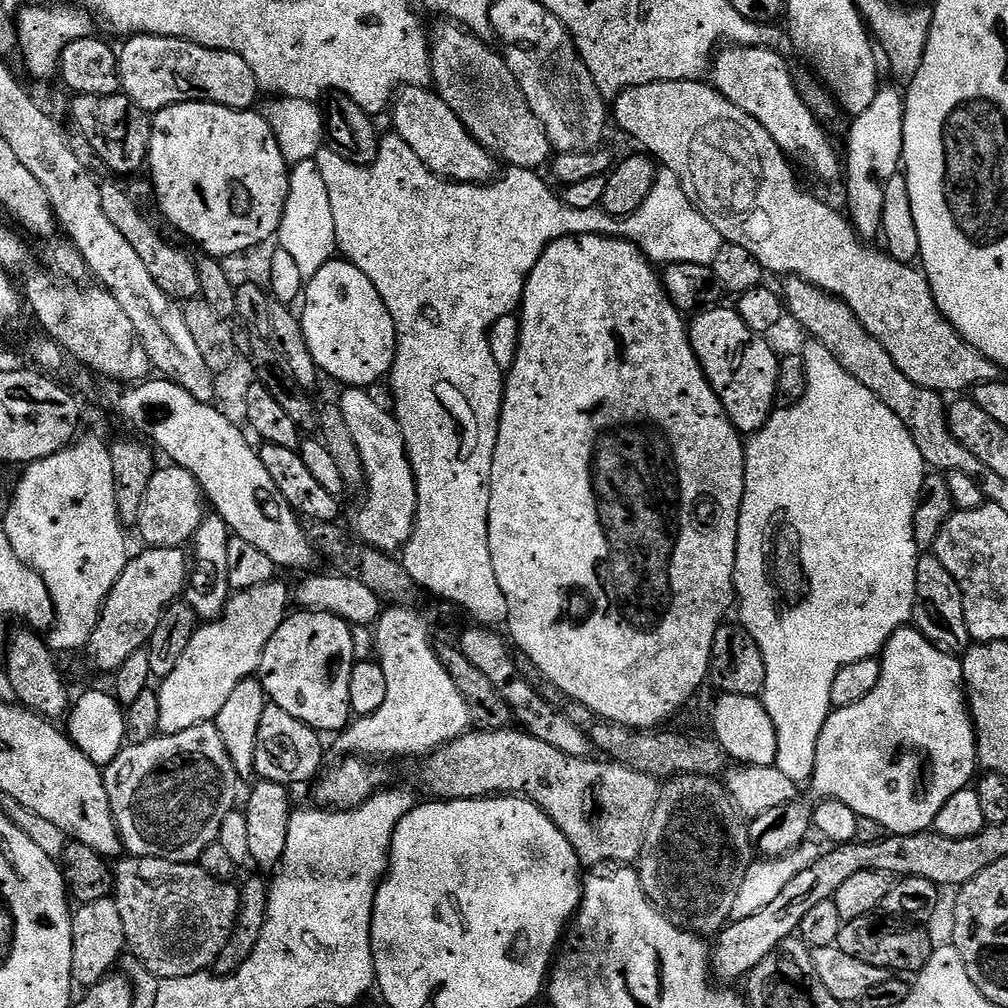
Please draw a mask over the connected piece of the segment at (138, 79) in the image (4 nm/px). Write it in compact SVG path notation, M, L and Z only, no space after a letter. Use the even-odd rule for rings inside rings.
M132 34L125 40L128 41L118 48L120 86L123 95L128 96L130 102L134 102L134 106L138 106L144 112L155 114L179 104L217 104L248 110L257 103L256 95L261 95L262 89L254 78L254 70L250 70L246 61L238 58L238 54L223 52L220 48L207 48L195 44L193 40L179 40L173 36Z

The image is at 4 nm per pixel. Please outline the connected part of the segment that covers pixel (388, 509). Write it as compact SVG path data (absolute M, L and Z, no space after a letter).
M345 387L341 392L344 393L338 399L338 407L342 410L342 418L346 418L350 438L354 438L354 446L360 455L360 464L364 468L362 480L366 488L368 484L368 500L362 501L360 509L353 514L351 531L354 536L356 531L355 539L359 543L378 552L392 554L403 549L412 537L416 521L416 506L413 503L416 498L416 475L412 473L395 415L389 409L379 408L365 389Z

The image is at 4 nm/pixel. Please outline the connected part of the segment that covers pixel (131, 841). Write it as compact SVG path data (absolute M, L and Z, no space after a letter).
M215 723L195 724L190 730L182 730L173 736L157 734L150 742L141 744L128 744L121 748L120 753L115 756L103 769L104 785L106 794L110 798L110 810L116 823L116 829L120 840L124 844L124 852L134 856L149 856L150 858L162 858L166 862L178 862L179 864L195 864L199 861L202 850L206 846L217 843L222 830L222 818L230 814L237 807L236 804L236 783L238 777L234 770L234 762L230 762L230 754L226 754L226 746L222 742L222 734L218 734Z

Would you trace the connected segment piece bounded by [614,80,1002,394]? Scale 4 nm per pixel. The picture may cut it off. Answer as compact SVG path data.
M667 80L666 82L643 84L637 88L627 88L619 96L615 97L614 124L615 127L617 124L630 139L637 140L644 147L641 149L645 153L659 161L667 171L672 172L674 178L678 178L678 182L682 182L682 190L686 190L686 198L690 198L690 202L695 204L696 209L708 219L710 226L714 226L714 230L718 230L720 237L729 244L743 246L746 250L750 250L750 254L754 254L754 258L758 258L758 262L764 267L765 273L772 274L772 272L777 272L780 278L805 280L814 285L815 288L820 288L823 292L829 292L830 295L837 296L843 304L850 306L852 313L858 318L858 322L862 322L865 330L882 344L886 354L890 354L890 358L894 358L894 366L898 366L898 370L902 370L902 374L906 374L906 378L910 378L910 382L941 394L949 394L948 392L964 394L978 384L1001 379L1001 369L997 368L994 362L990 362L978 350L974 350L968 345L956 333L954 326L950 326L948 319L940 313L932 288L928 285L928 277L924 275L923 271L911 264L898 262L893 256L889 256L887 251L881 250L879 247L877 247L878 249L872 248L876 246L869 246L861 237L857 236L856 229L852 227L851 223L843 215L840 217L830 205L823 204L818 197L811 196L808 192L803 192L800 189L799 182L796 181L795 174L792 173L791 166L788 165L791 164L789 157L784 155L784 151L778 146L778 142L774 142L774 138L770 138L768 131L757 120L750 118L746 114L746 110L738 110L738 106L734 106L734 102L727 100L715 88L700 80Z

